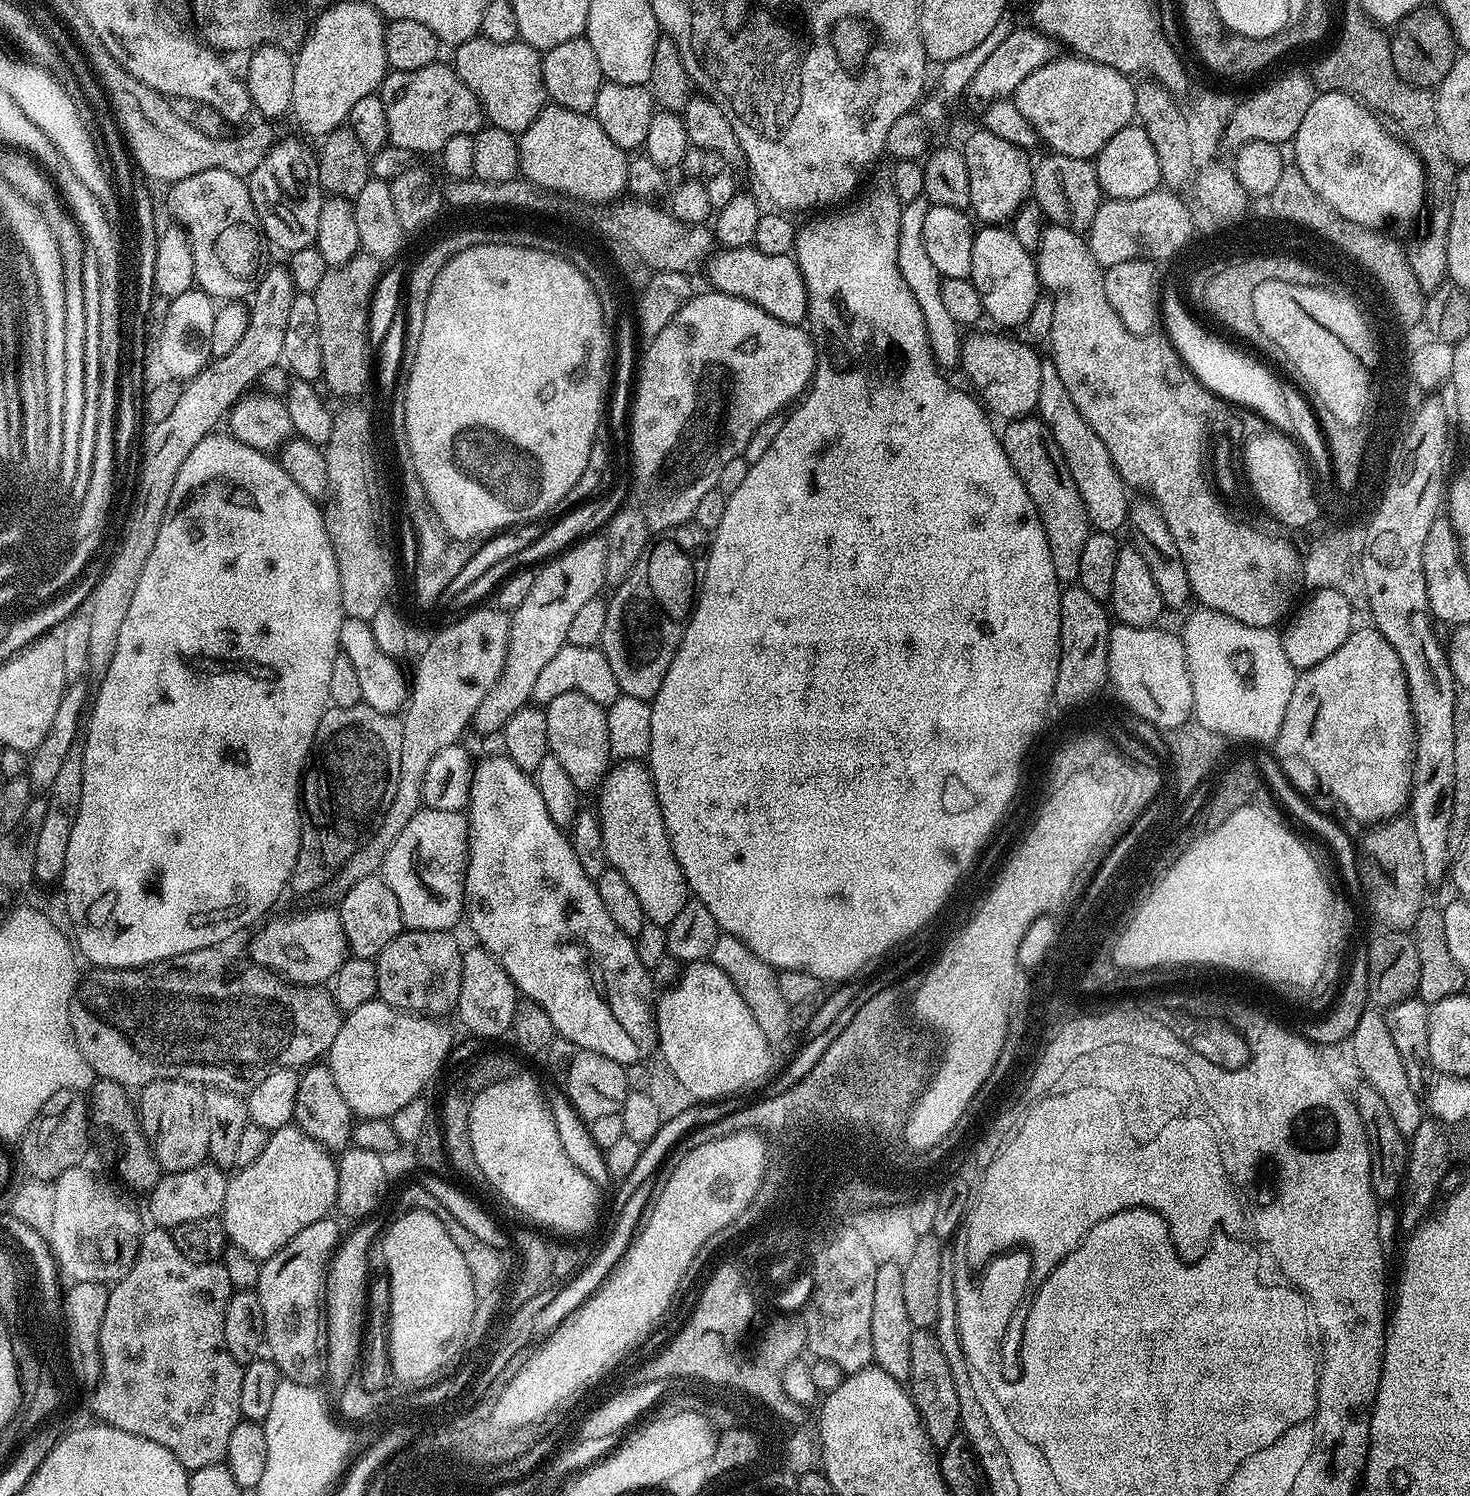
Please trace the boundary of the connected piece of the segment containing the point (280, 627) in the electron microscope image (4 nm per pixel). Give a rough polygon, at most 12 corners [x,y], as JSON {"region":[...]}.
{"region":[[190,450],[82,736],[96,968],[298,862],[345,615],[321,505]]}

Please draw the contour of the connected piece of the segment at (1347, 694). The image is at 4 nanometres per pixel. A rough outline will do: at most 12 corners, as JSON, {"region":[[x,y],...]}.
{"region":[[1353,627],[1294,682],[1300,752],[1371,826],[1410,804],[1406,674]]}

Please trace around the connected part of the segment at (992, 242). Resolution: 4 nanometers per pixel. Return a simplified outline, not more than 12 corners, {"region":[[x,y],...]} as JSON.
{"region":[[1011,227],[974,235],[984,316],[1019,329],[1042,299],[1033,253]]}

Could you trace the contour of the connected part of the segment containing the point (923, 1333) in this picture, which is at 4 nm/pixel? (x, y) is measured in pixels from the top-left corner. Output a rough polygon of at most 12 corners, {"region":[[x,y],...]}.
{"region":[[935,1331],[910,1334],[906,1387],[930,1442],[961,1431],[960,1399]]}

